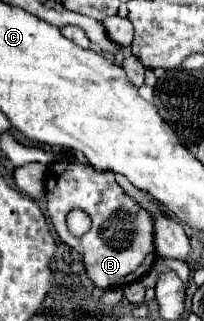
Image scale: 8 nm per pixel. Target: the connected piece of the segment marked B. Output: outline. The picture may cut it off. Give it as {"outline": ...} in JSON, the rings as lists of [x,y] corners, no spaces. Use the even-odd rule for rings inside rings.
{"outline":[[[61,158],[49,166],[45,198],[59,238],[83,254],[87,274],[99,288],[123,288],[135,280],[141,280],[151,270],[155,262],[153,220],[131,198],[127,198],[113,176],[99,174],[83,162]],[[73,208],[87,212],[91,218],[91,228],[83,236],[73,236],[67,228],[67,214]],[[117,226],[123,228],[117,230]]]}

